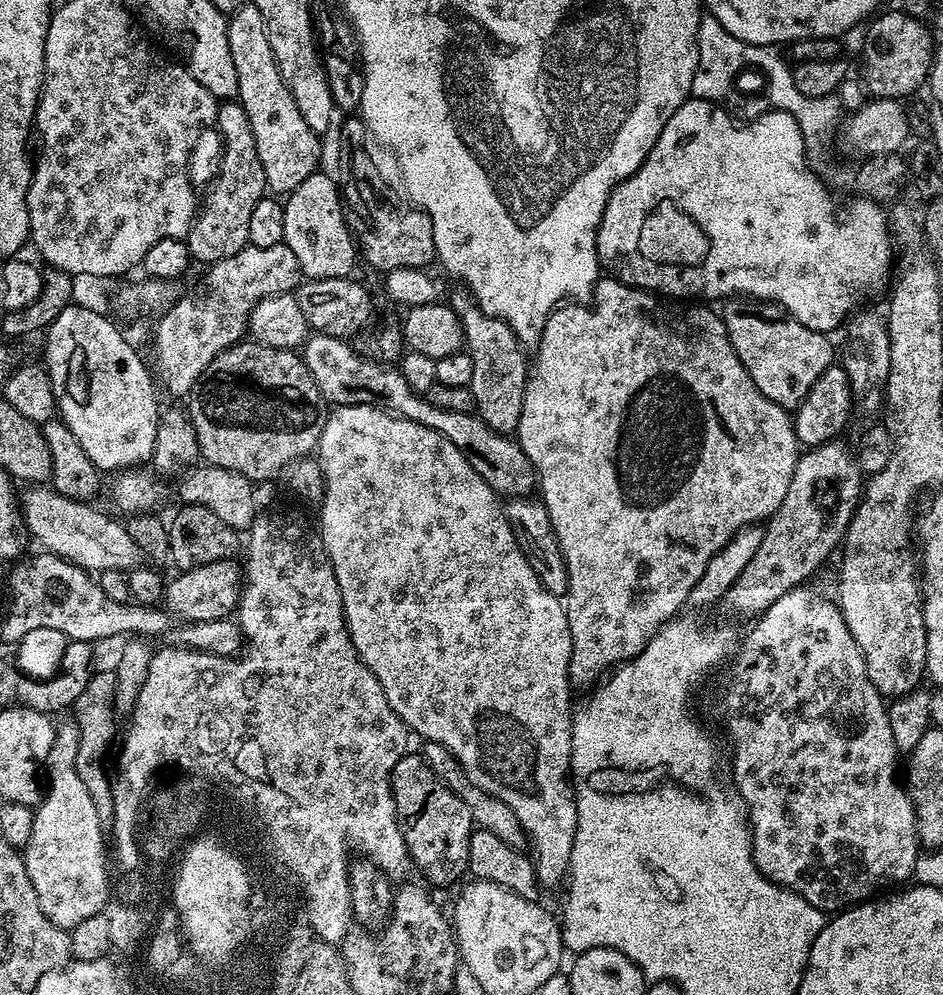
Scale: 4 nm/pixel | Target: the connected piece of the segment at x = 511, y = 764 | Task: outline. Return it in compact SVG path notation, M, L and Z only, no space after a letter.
M341 404L333 407L327 413L318 445L318 459L320 468L324 471L324 494L318 504L318 507L320 507L320 528L318 527L318 535L320 543L324 545L325 550L328 552L328 560L332 563L334 574L338 578L338 590L342 594L342 606L344 607L344 621L348 623L348 632L352 636L352 641L362 658L362 662L371 670L374 678L378 678L378 682L382 686L382 690L386 694L390 706L396 711L398 718L403 722L409 733L416 735L417 732L422 738L421 741L438 742L446 750L450 750L450 754L454 754L454 758L460 764L460 768L468 775L470 782L474 782L474 786L478 786L486 794L498 798L498 802L510 806L510 810L516 815L520 827L524 830L524 835L530 848L532 844L533 853L531 852L531 855L535 857L534 867L539 887L544 889L556 888L560 883L563 885L570 872L572 847L574 846L574 838L576 837L576 829L578 827L578 800L574 795L573 785L570 783L573 713L571 711L568 712L568 692L570 693L568 667L570 666L570 654L572 653L572 635L570 634L570 626L568 625L567 607L562 603L561 597L550 594L550 590L546 590L546 586L542 586L542 582L538 582L538 574L534 574L530 562L526 562L523 547L516 540L514 530L506 518L501 497L497 496L496 491L480 477L478 470L474 470L474 466L470 466L470 462L464 457L462 450L458 450L458 446L454 446L454 442L450 442L442 434L438 434L426 426L420 426L409 420L403 420L401 416L393 416L391 412L371 404Z

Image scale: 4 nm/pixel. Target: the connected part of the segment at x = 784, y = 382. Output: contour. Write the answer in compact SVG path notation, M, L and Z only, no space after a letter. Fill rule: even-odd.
M732 298L725 304L728 305L722 311L722 319L730 346L734 346L734 354L738 354L754 386L758 386L760 393L778 406L789 410L799 408L806 394L810 394L814 382L822 378L825 370L833 367L832 344L828 341L831 339L823 332L802 326L802 322L797 320L779 320L772 316L773 309L764 302Z

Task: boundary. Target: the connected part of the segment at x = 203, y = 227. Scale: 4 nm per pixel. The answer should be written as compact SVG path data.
M224 102L217 107L215 131L220 131L224 139L224 153L220 156L220 173L212 184L208 193L203 193L202 207L193 219L192 228L187 234L188 253L198 265L211 266L222 262L222 258L230 258L238 254L238 250L249 247L248 235L250 234L250 214L254 206L266 195L264 171L262 162L258 158L258 146L254 142L254 130L250 130L250 118L246 118L246 110L239 102Z

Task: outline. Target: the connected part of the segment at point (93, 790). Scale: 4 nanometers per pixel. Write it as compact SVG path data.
M94 674L86 682L86 690L82 690L82 694L78 694L74 705L74 713L76 712L74 722L78 726L78 738L80 739L78 758L76 759L78 778L82 778L82 786L86 786L86 790L94 802L94 810L98 810L100 823L105 826L111 825L112 816L115 814L115 802L112 796L114 780L109 769L108 772L104 769L104 759L107 758L112 743L114 743L114 748L118 740L118 732L116 736L118 713L115 708L115 690L115 675Z

